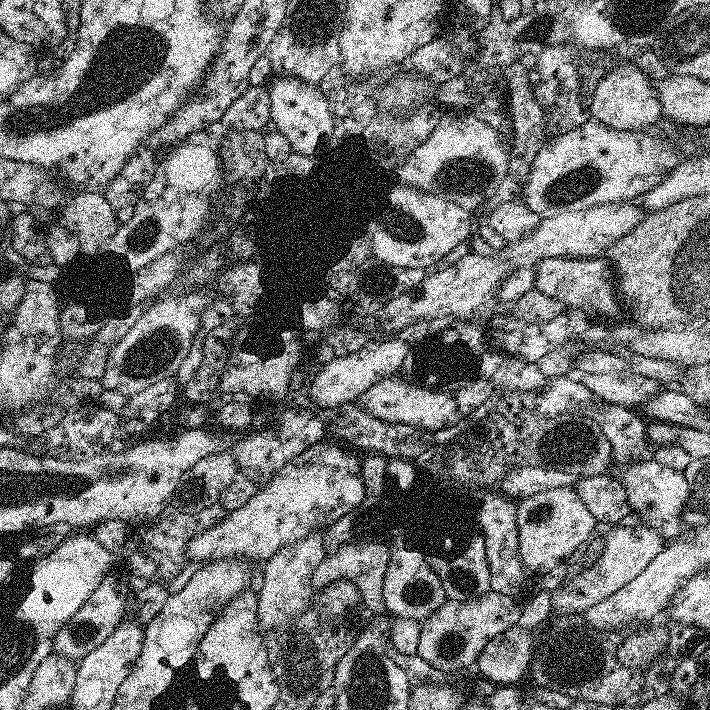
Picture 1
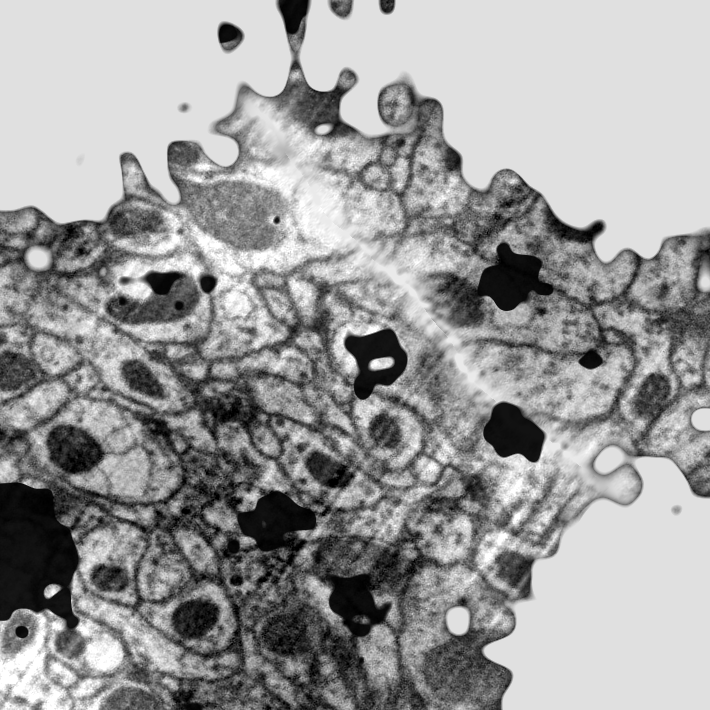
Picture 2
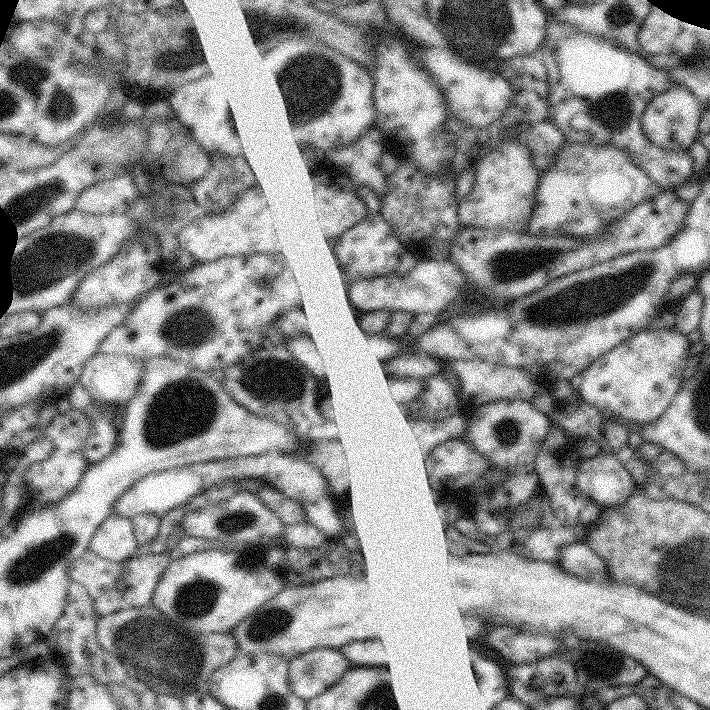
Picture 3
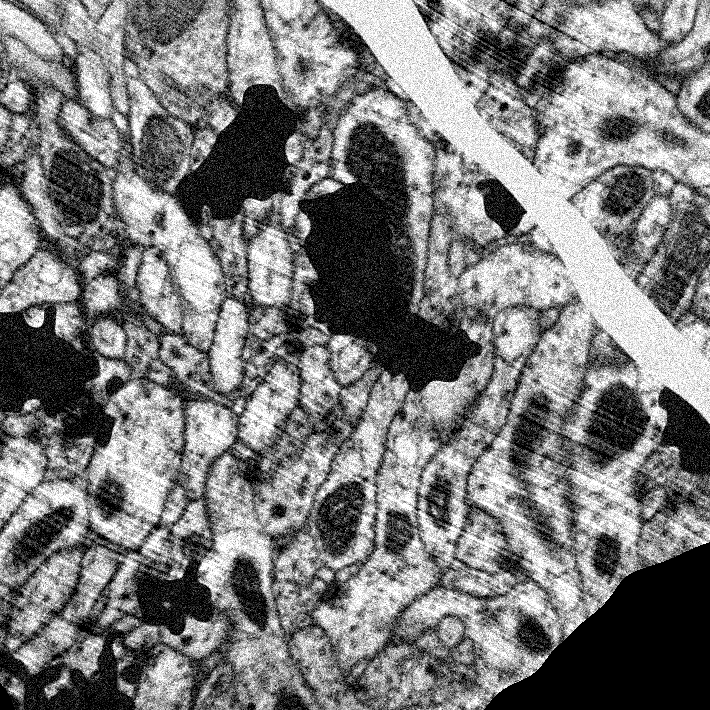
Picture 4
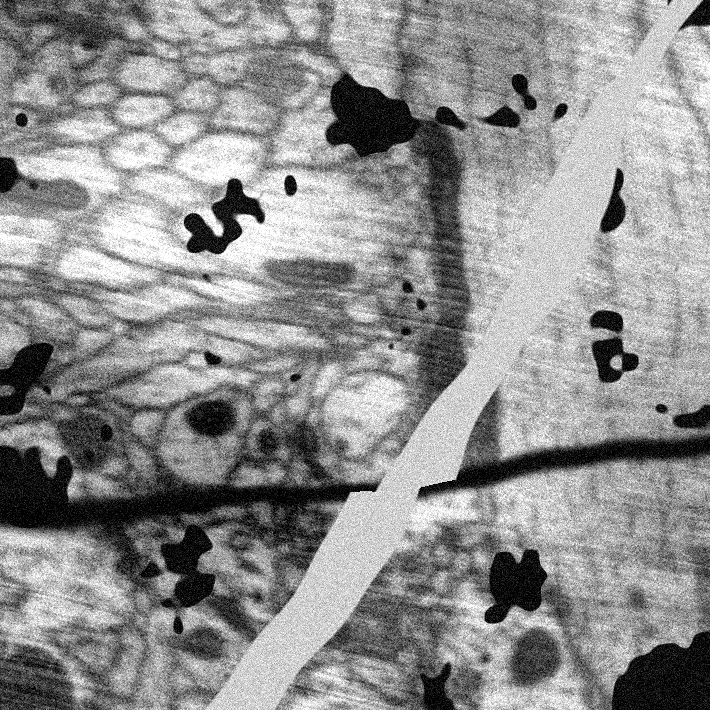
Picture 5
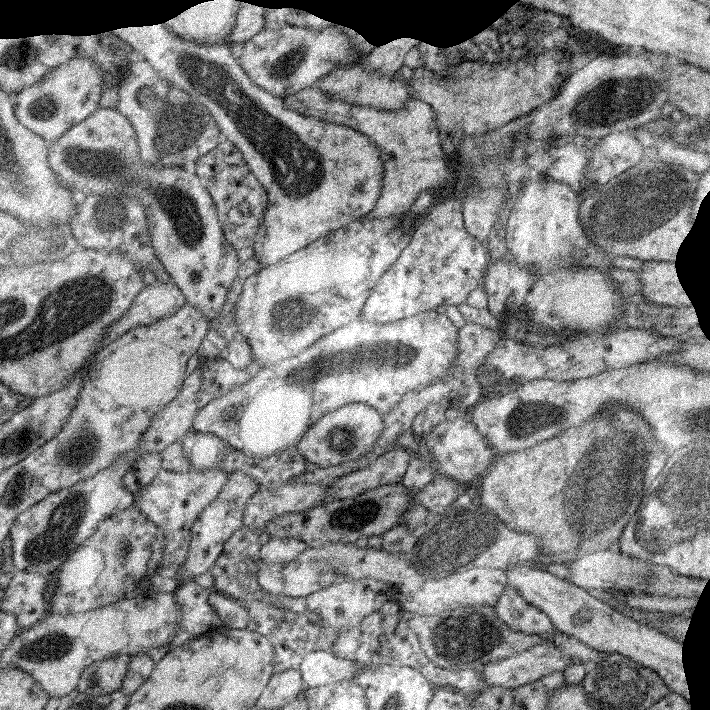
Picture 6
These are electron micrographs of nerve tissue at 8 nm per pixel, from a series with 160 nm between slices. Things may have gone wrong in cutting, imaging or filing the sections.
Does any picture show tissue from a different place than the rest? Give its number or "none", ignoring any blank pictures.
5

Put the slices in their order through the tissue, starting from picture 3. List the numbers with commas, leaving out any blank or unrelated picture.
3, 2, 6, 4, 1

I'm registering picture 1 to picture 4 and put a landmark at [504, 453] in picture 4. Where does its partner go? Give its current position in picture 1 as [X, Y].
[149, 162]

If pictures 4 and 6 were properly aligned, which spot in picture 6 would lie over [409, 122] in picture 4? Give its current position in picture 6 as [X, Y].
[395, 312]

